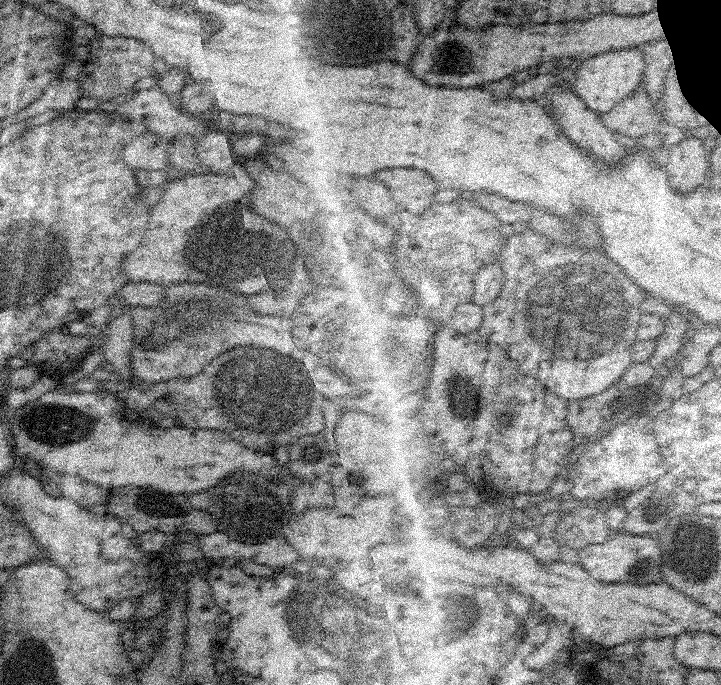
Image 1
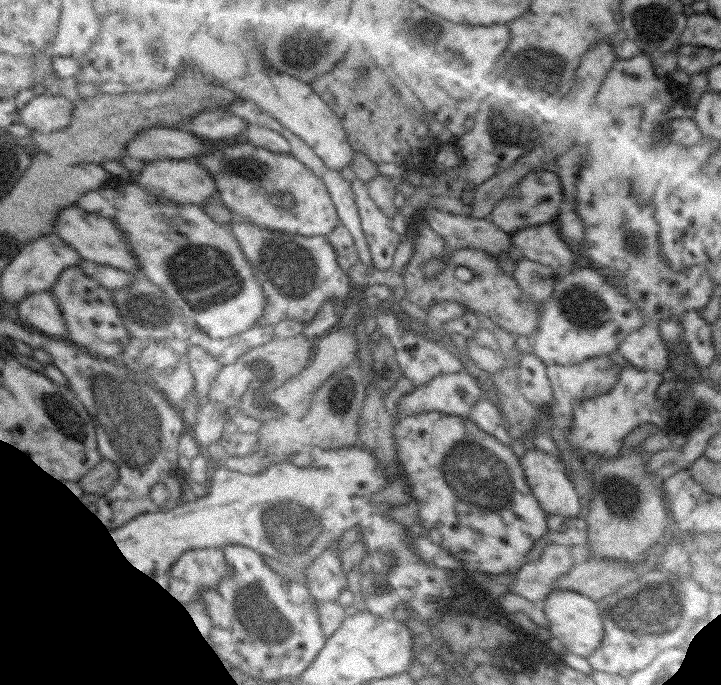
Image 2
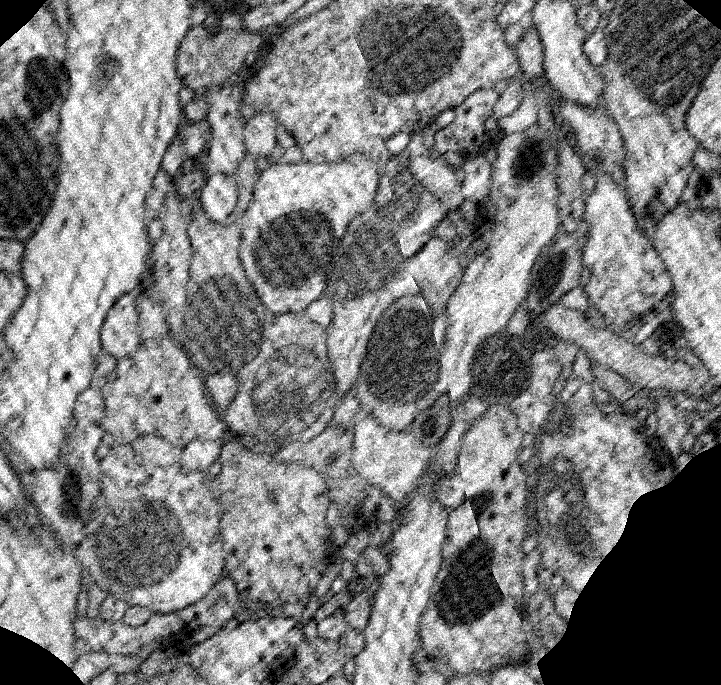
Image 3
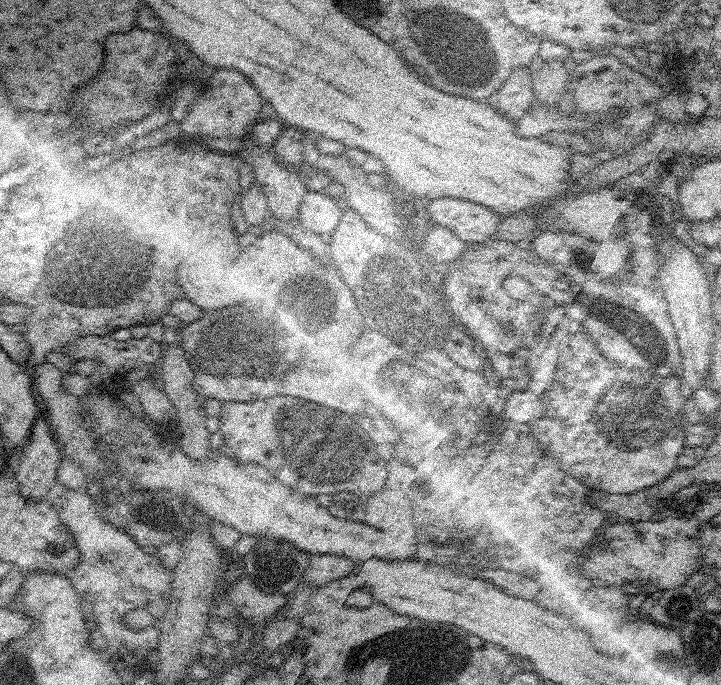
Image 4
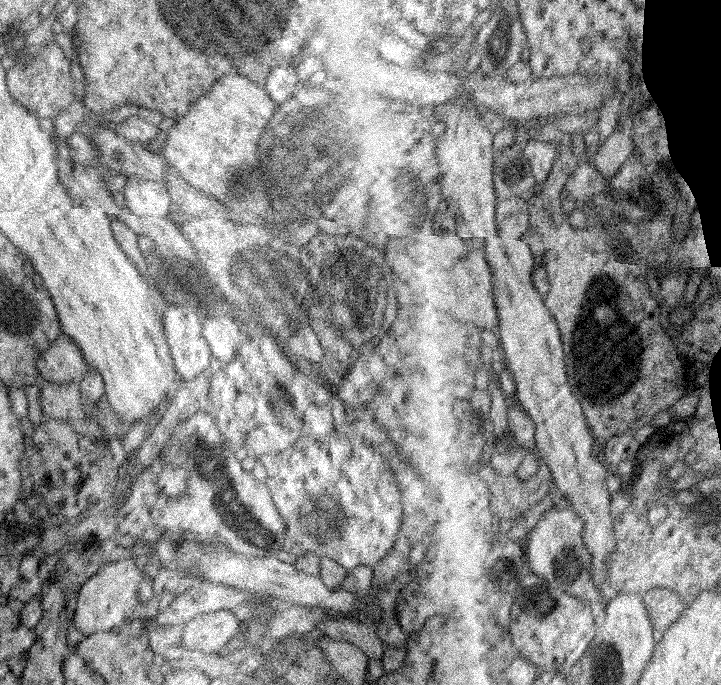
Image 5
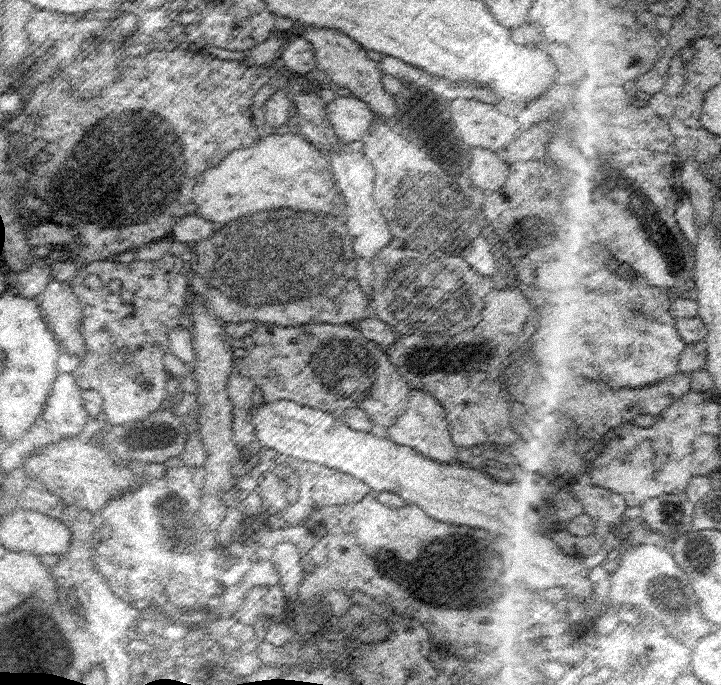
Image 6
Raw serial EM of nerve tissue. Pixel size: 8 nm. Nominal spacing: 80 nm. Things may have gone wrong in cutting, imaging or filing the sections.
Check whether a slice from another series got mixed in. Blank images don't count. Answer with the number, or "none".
2

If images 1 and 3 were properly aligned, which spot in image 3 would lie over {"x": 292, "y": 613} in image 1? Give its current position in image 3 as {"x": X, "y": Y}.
{"x": 566, "y": 459}

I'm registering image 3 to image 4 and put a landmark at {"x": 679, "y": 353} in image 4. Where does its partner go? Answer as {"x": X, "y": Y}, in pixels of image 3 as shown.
{"x": 61, "y": 536}

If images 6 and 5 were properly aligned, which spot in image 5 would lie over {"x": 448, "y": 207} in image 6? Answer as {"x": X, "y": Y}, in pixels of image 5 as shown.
{"x": 268, "y": 304}

